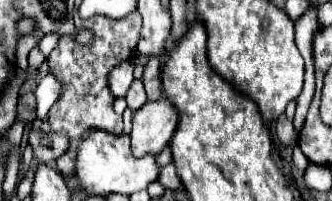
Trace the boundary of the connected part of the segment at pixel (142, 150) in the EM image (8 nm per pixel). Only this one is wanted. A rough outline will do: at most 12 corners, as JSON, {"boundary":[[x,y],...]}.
{"boundary":[[166,101],[134,111],[132,155],[158,155],[178,125]]}

